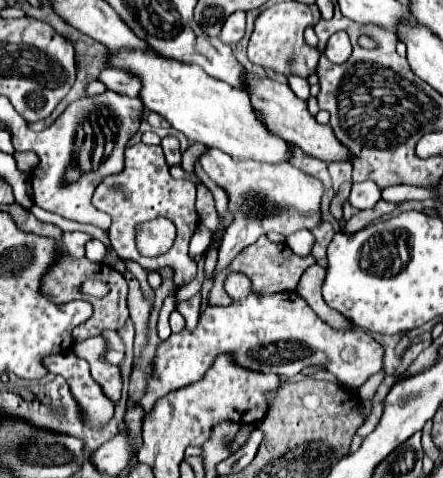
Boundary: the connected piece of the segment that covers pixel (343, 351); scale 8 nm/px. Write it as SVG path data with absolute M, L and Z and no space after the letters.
M234 271L226 277L226 293L232 299L230 307L206 307L200 313L196 329L172 333L158 345L152 359L154 375L148 379L144 397L138 401L144 413L150 413L152 405L170 391L200 381L220 353L232 353L244 369L288 379L308 365L326 365L326 371L334 373L348 387L362 387L370 375L382 369L382 347L370 335L364 331L332 329L294 291L260 295L252 289L252 281L244 273Z

